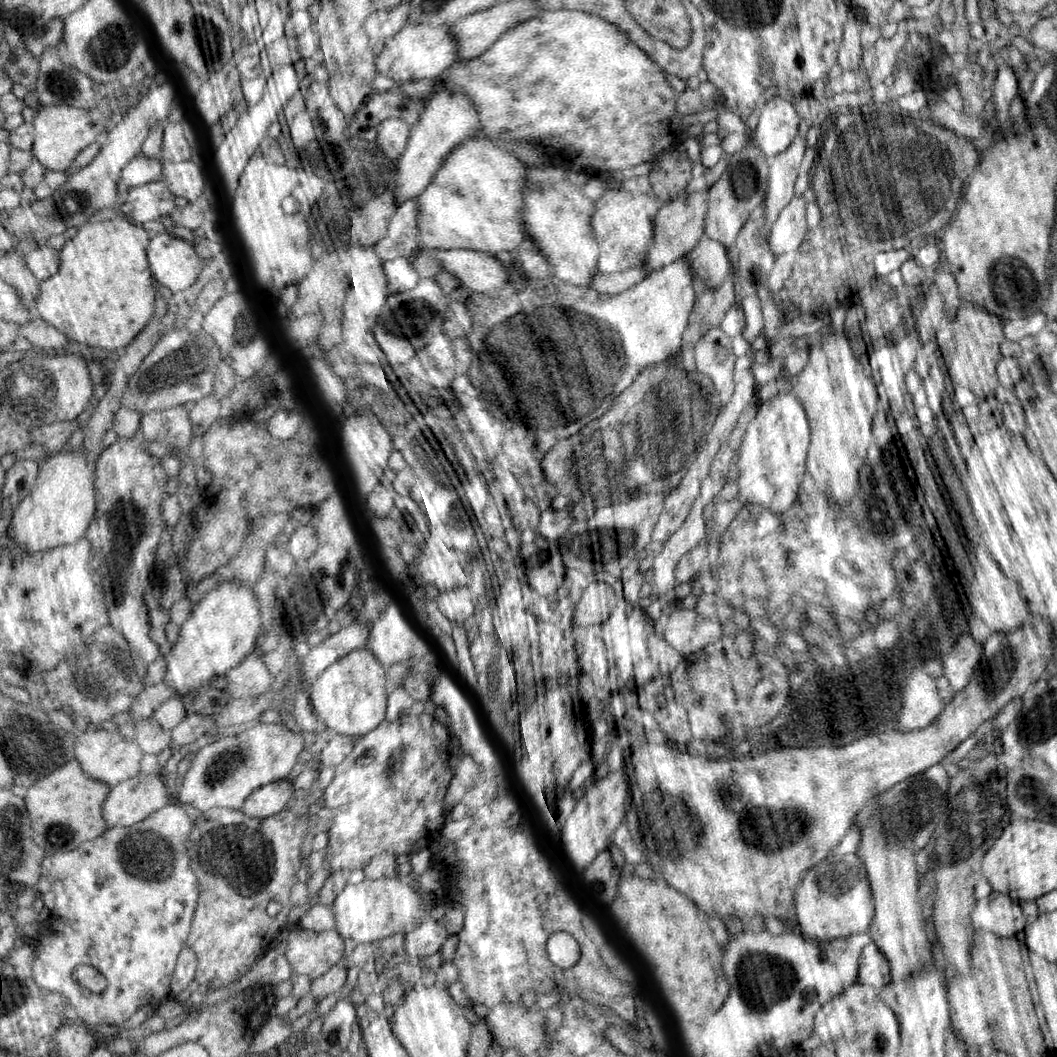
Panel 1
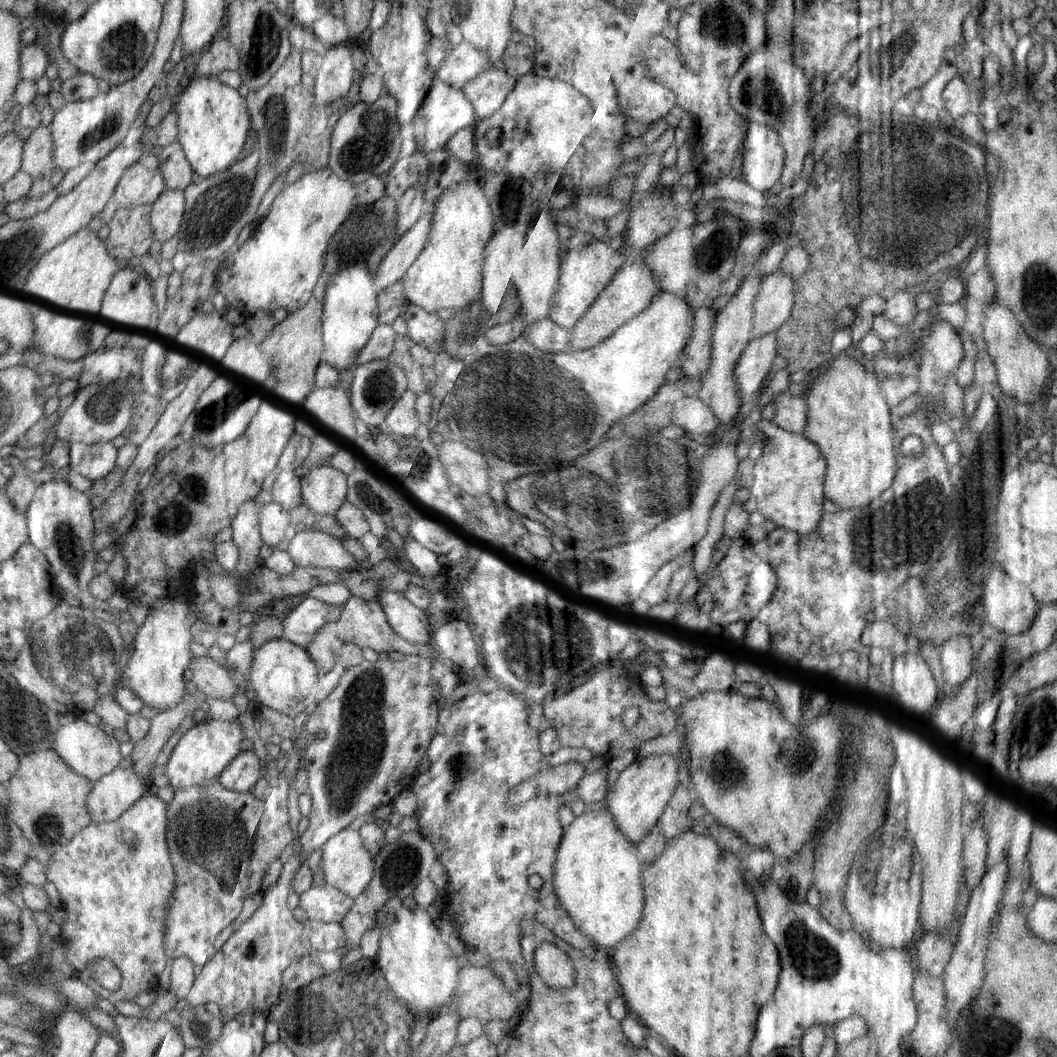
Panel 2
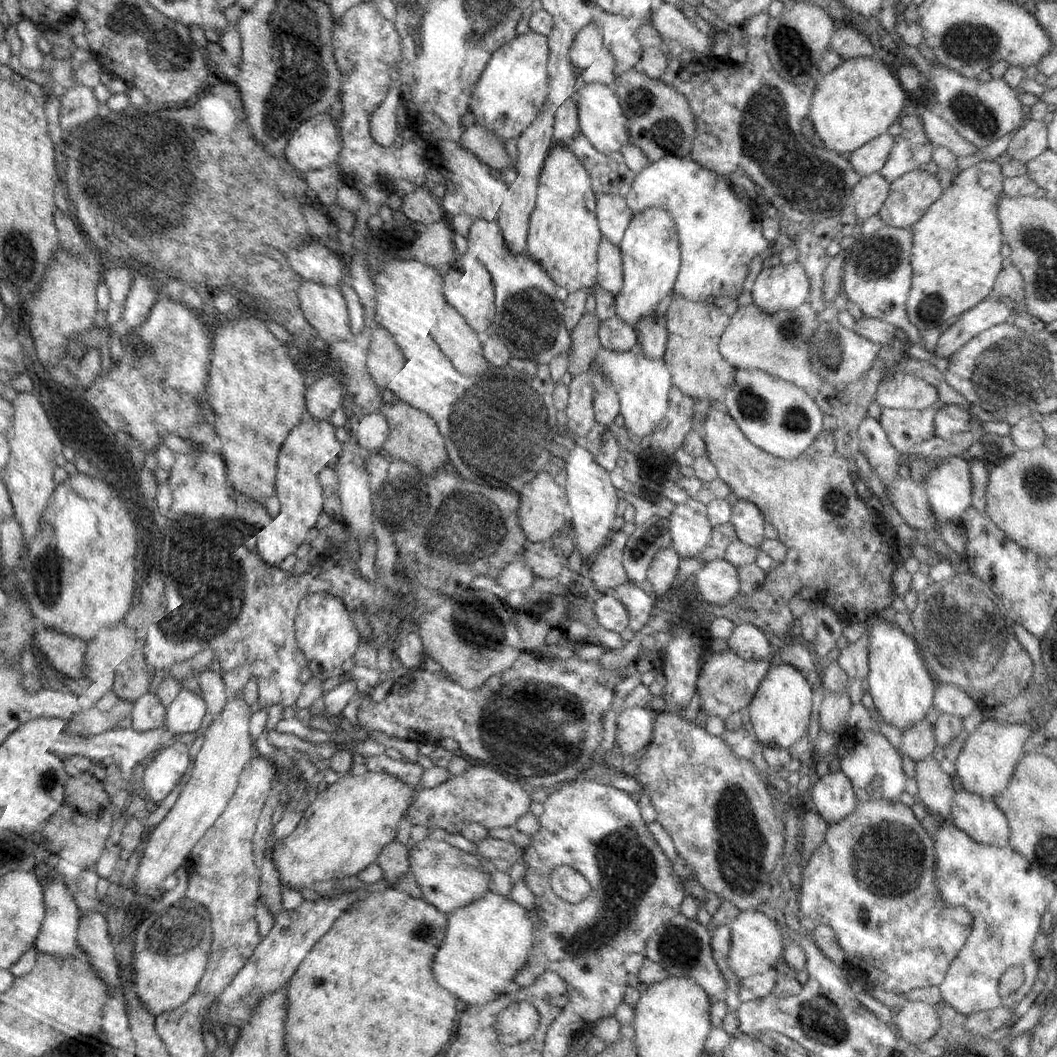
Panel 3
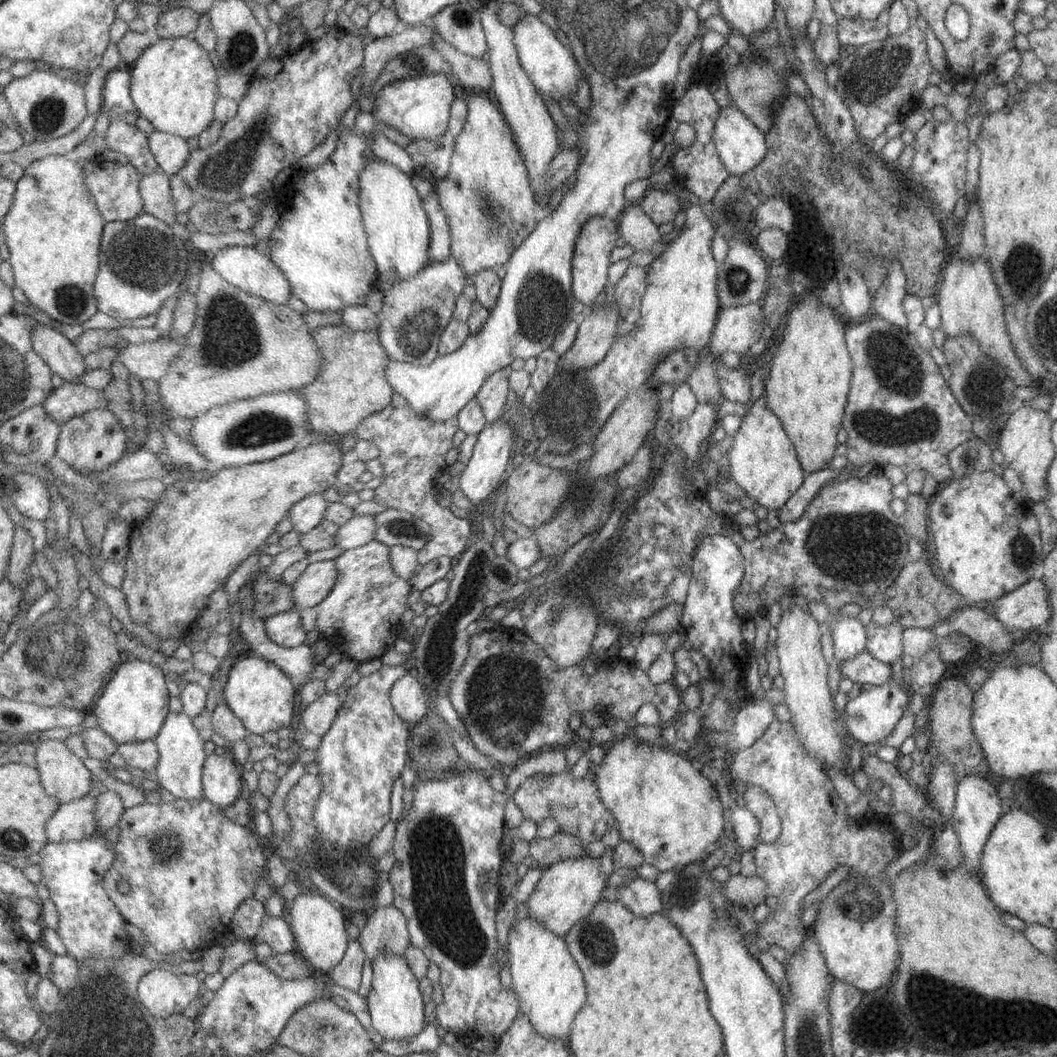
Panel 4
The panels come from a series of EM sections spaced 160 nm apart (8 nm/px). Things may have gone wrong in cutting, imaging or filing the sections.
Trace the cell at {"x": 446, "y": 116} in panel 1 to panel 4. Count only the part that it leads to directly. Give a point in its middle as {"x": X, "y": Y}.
{"x": 410, "y": 330}

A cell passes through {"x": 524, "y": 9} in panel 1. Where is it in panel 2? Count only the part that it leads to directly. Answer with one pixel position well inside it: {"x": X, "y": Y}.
{"x": 486, "y": 91}

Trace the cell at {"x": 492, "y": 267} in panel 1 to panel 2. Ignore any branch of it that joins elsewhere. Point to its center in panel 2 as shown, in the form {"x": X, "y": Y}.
{"x": 423, "y": 329}

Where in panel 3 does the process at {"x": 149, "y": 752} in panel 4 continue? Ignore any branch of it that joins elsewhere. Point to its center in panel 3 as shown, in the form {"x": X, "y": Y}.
{"x": 918, "y": 741}

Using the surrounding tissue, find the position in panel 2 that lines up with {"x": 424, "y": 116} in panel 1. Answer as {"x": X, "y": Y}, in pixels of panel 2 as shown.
{"x": 452, "y": 170}

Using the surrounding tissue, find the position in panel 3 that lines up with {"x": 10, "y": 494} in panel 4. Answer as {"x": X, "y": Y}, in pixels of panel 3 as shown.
{"x": 990, "y": 480}

